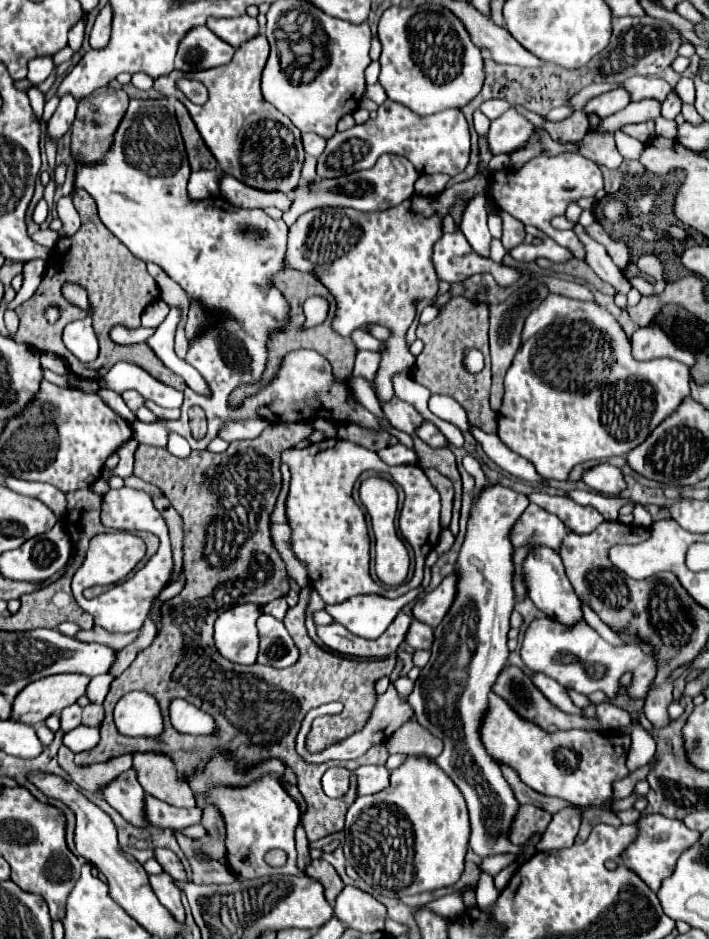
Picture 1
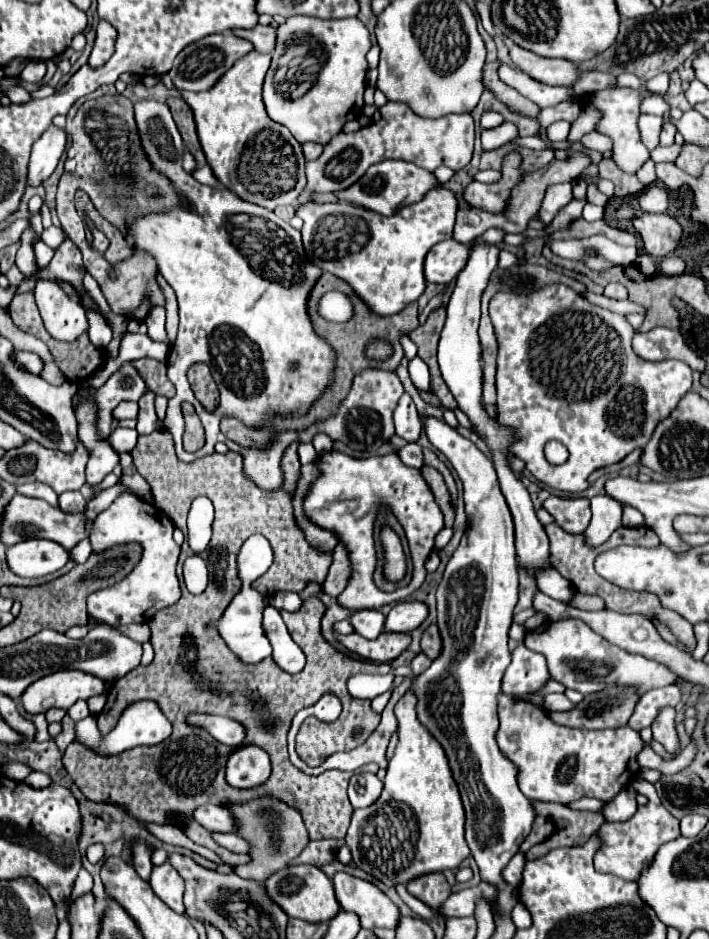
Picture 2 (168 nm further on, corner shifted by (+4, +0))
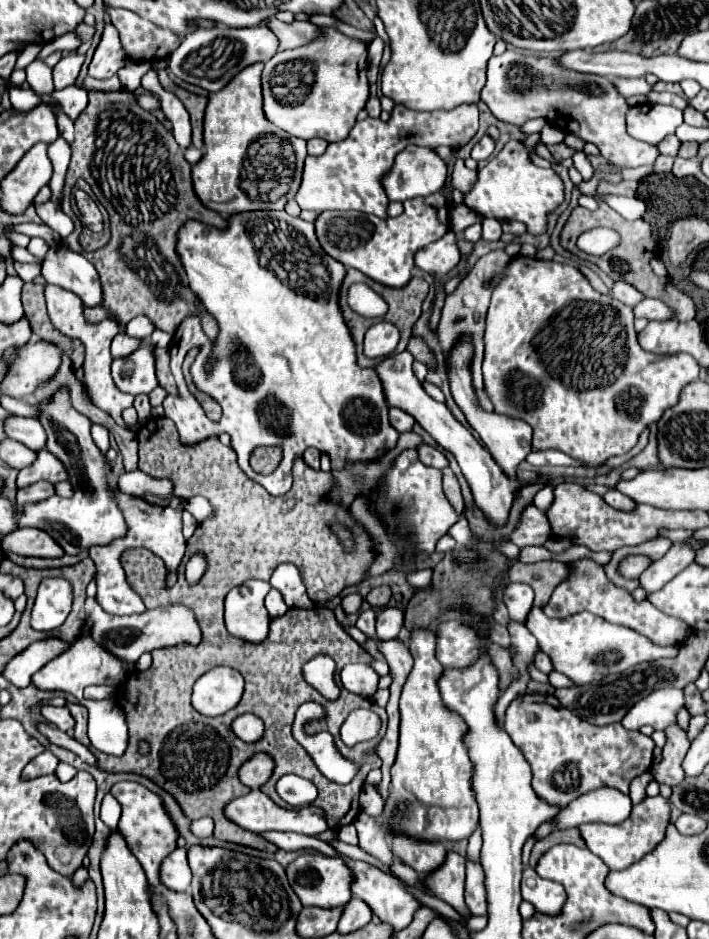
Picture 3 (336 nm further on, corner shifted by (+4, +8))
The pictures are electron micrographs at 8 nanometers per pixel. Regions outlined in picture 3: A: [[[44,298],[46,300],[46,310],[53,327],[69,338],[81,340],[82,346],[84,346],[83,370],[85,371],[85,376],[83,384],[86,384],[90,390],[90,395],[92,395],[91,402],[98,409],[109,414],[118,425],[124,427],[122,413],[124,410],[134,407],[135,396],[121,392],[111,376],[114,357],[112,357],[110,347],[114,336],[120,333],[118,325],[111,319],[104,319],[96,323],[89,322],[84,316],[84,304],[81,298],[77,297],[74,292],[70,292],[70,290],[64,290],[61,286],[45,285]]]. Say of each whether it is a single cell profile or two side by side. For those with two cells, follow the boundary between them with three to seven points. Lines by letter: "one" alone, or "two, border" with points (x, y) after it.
A: one

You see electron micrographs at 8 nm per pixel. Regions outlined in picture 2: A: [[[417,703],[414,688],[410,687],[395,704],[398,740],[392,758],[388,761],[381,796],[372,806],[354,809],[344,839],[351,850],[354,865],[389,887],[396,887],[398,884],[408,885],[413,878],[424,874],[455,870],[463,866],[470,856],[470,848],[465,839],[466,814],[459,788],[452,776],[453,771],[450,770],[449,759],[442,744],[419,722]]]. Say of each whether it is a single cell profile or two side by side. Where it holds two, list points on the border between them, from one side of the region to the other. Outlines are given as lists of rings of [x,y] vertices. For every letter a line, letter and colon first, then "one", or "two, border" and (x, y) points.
A: one

